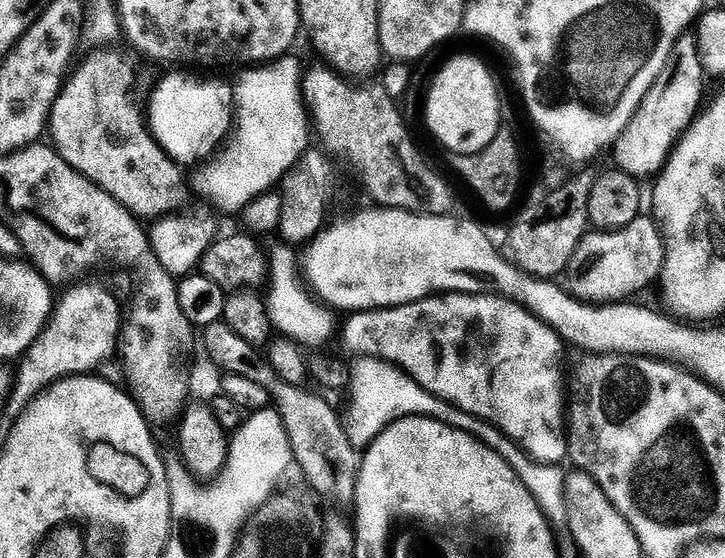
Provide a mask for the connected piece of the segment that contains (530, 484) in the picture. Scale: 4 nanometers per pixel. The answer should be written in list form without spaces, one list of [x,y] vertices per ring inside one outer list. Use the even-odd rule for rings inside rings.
[[[390,364],[380,370],[380,380],[382,386],[378,386],[372,396],[358,396],[358,400],[347,401],[348,416],[346,415],[346,427],[350,442],[359,450],[371,448],[372,443],[379,438],[386,429],[405,418],[431,418],[441,420],[452,428],[462,430],[468,436],[473,436],[479,444],[484,444],[484,436],[488,438],[485,446],[494,450],[494,454],[502,457],[507,464],[515,470],[516,476],[530,490],[532,497],[539,502],[540,509],[548,517],[553,525],[563,525],[568,518],[568,495],[564,493],[564,482],[566,472],[563,467],[555,464],[539,464],[533,460],[519,444],[506,437],[500,440],[500,436],[495,430],[488,430],[485,420],[479,420],[476,416],[455,408],[453,404],[448,404],[439,397],[431,396],[429,392],[422,394],[424,388],[418,381],[405,374],[395,364]],[[382,388],[382,390],[380,390]],[[482,434],[482,436],[480,436]]]

